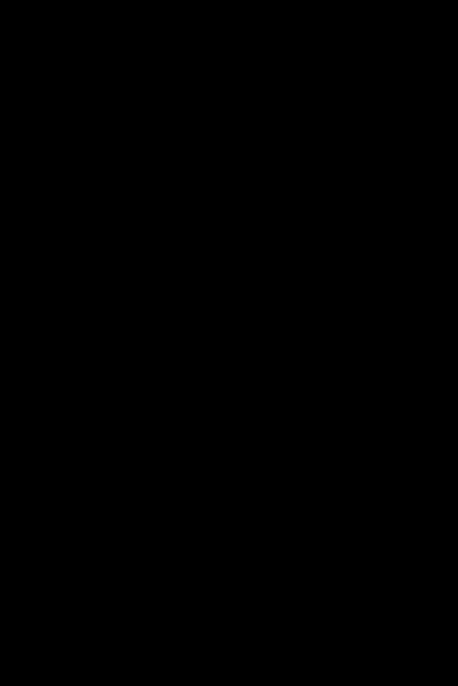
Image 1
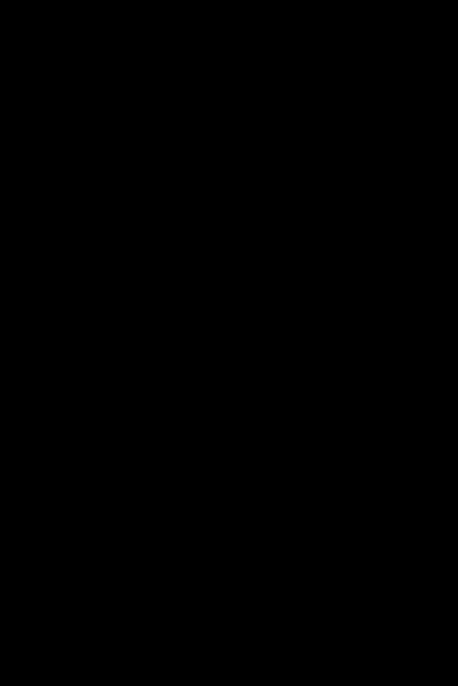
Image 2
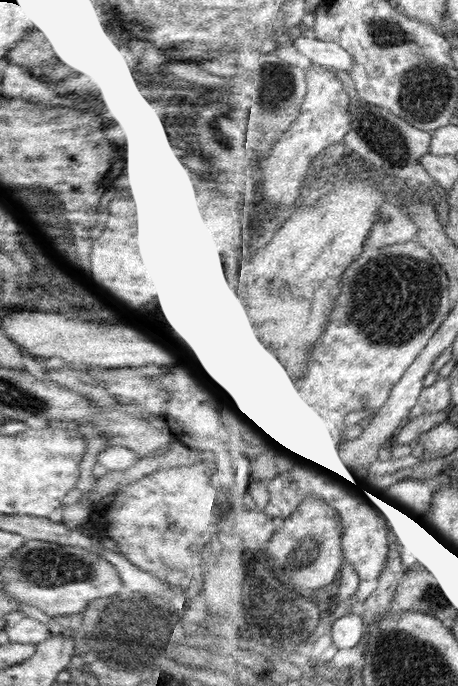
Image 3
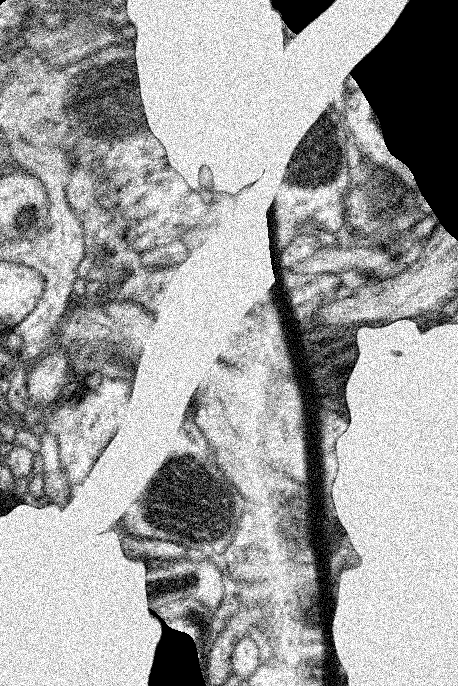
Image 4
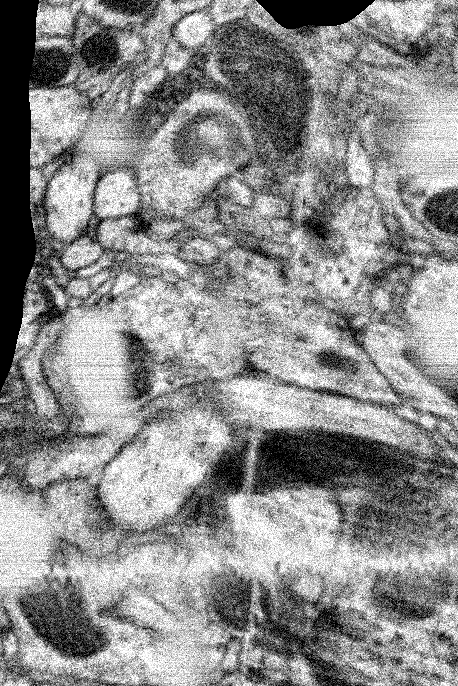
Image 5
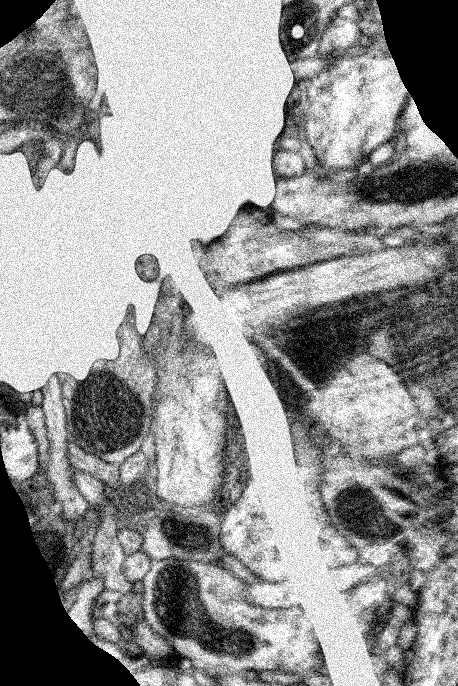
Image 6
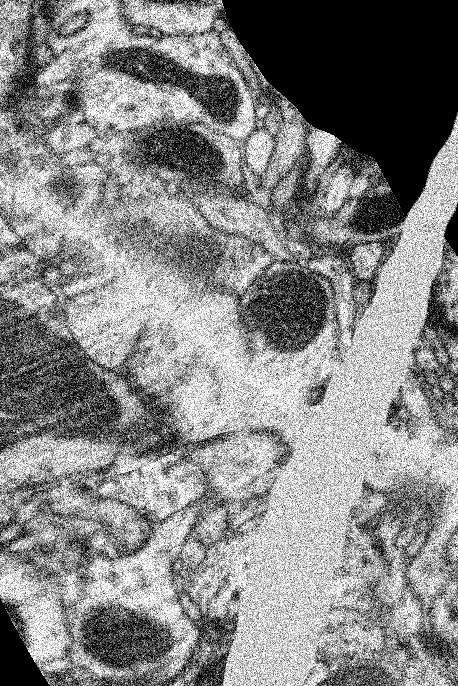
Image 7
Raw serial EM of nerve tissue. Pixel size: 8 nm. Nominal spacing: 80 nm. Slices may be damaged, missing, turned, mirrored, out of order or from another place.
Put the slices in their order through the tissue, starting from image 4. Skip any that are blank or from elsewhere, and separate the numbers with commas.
4, 7, 3, 6, 5

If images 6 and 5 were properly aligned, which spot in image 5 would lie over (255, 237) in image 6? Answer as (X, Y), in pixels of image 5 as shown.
(333, 355)

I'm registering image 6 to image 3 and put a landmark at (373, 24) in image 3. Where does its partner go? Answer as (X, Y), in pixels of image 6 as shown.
(262, 644)

